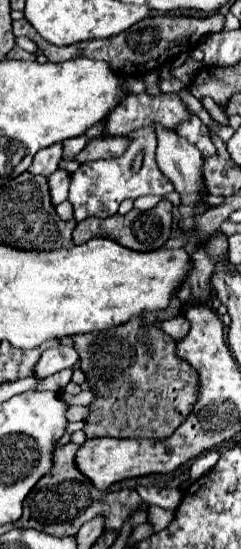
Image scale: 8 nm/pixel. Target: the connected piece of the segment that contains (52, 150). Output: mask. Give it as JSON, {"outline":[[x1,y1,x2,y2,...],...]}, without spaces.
{"outline":[[53,144,49,148,43,148,39,154,35,154,33,164,29,166,31,174,41,174,41,176,51,176,59,168,63,154,63,144]]}

